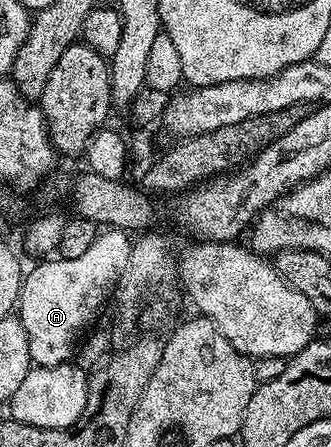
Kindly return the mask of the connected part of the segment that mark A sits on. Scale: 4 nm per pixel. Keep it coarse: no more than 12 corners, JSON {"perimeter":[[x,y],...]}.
{"perimeter":[[103,228],[39,260],[16,316],[35,366],[65,365],[118,288],[132,244]]}

